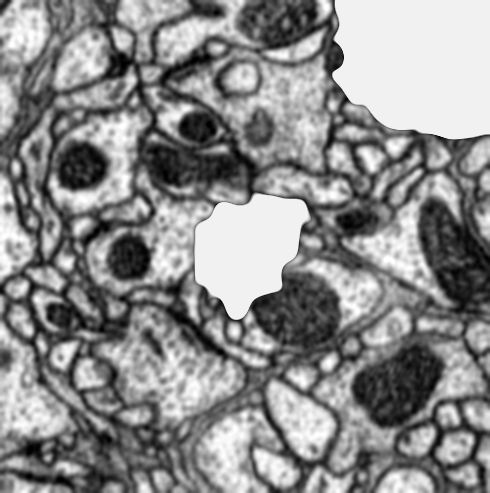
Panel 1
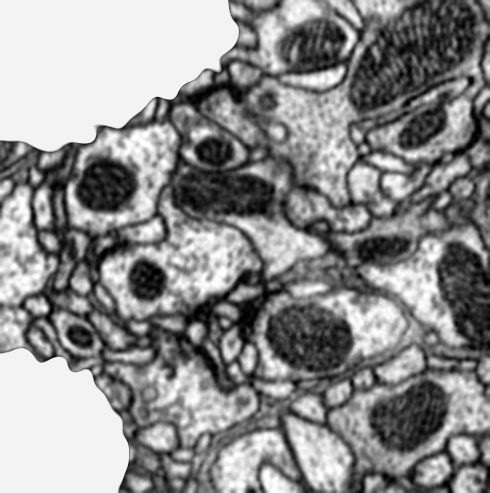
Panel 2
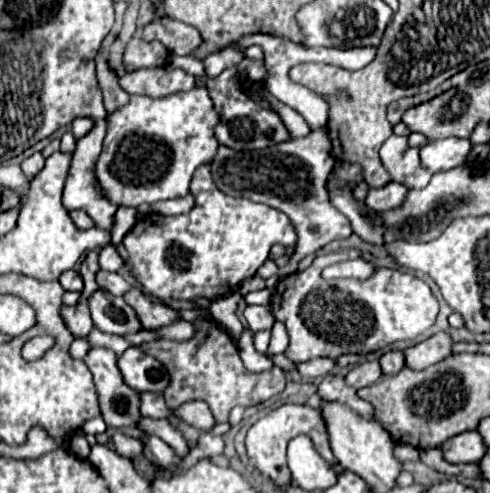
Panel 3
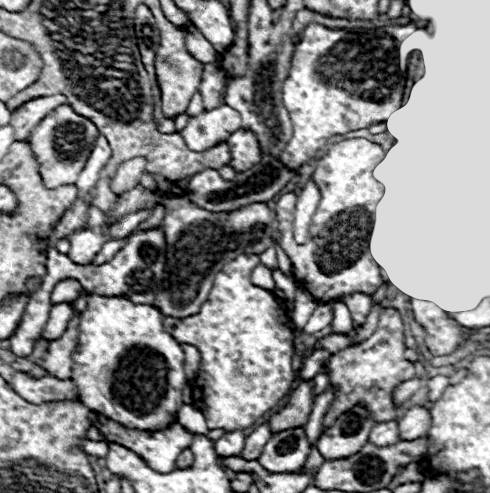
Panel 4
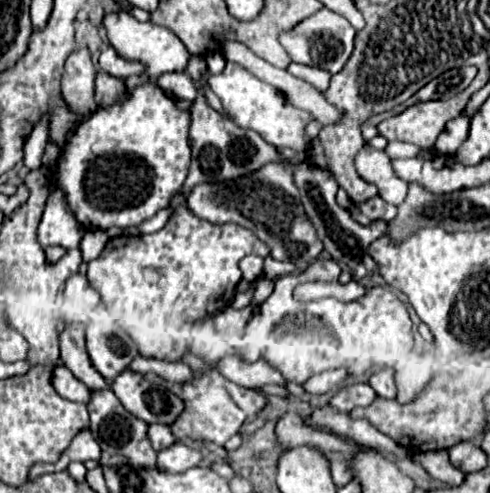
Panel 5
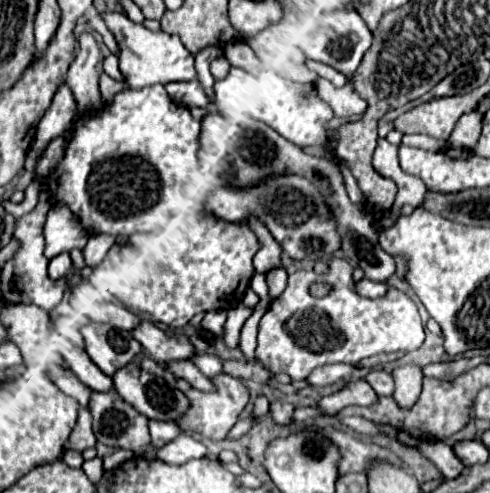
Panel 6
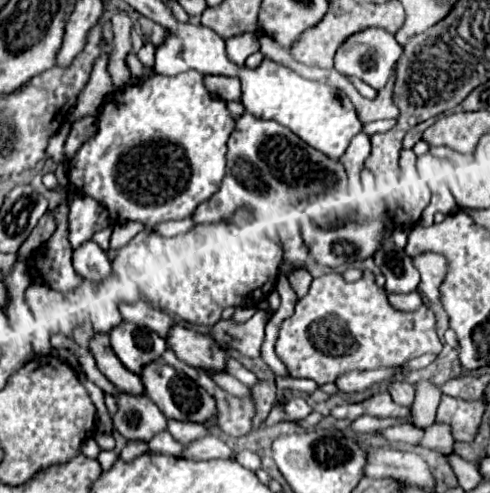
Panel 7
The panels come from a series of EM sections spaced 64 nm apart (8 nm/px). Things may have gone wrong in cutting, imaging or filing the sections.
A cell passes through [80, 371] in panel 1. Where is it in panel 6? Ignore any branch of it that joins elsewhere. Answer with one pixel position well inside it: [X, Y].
[152, 396]

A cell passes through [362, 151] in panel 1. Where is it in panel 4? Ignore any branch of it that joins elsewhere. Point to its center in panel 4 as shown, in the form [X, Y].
[211, 86]

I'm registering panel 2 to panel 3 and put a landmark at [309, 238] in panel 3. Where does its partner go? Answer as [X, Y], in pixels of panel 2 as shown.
[279, 261]

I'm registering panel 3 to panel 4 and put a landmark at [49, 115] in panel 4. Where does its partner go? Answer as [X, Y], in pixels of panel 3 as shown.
[377, 1]

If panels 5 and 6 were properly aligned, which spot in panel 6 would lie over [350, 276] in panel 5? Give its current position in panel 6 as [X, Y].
[362, 272]

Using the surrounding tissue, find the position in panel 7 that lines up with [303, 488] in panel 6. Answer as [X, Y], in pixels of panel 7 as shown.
[317, 492]

